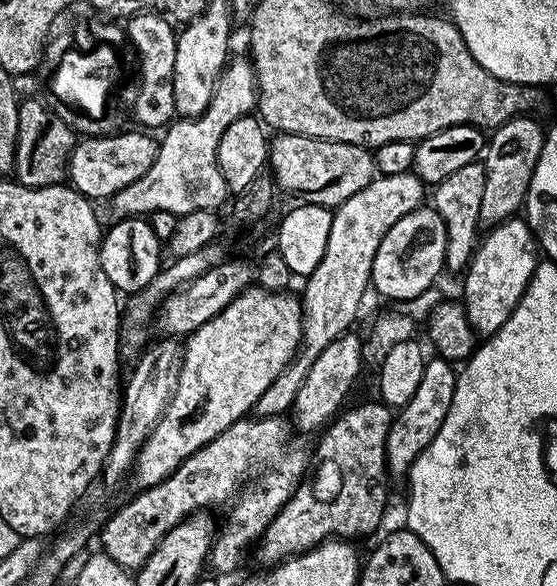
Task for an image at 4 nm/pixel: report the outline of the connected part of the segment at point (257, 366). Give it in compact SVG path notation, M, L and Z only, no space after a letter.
M259 287L245 289L220 315L208 319L204 327L185 338L182 349L182 365L178 369L178 382L174 395L166 404L164 415L158 425L148 435L138 453L138 460L132 470L132 481L138 484L139 490L151 489L159 485L168 475L172 475L200 447L204 447L216 435L220 435L232 423L243 420L253 410L256 399L268 391L272 379L288 367L288 363L298 352L302 344L302 302L290 291L274 292Z

